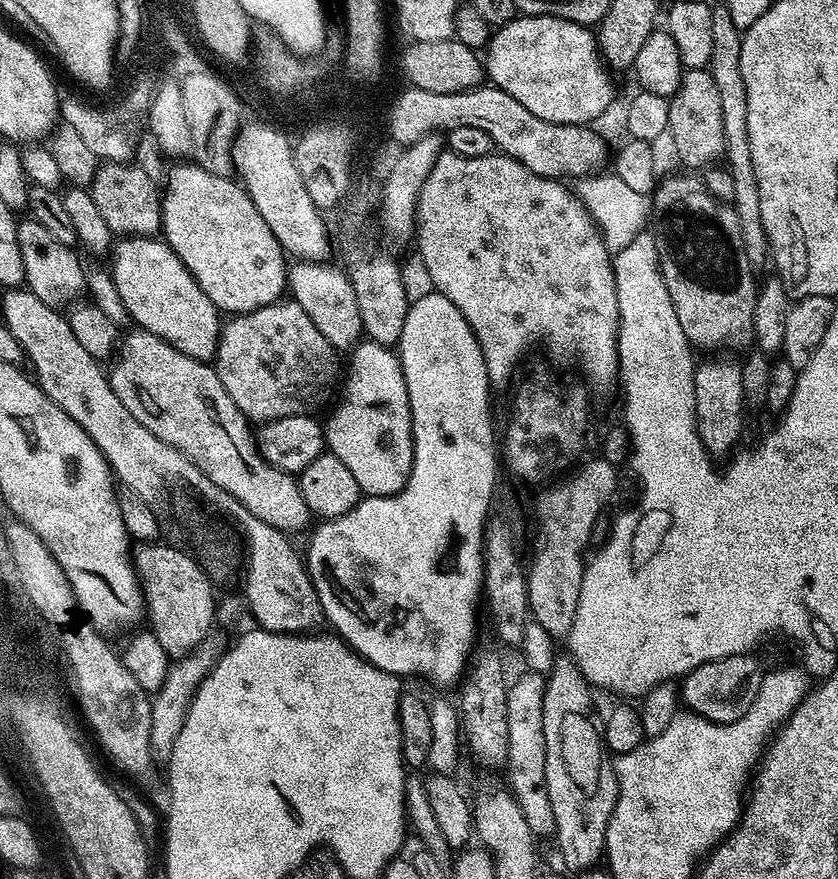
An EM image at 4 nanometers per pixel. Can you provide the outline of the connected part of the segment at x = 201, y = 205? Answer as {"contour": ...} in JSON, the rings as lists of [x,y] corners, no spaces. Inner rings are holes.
{"contour":[[[180,164],[169,171],[160,202],[162,238],[178,254],[186,270],[202,286],[206,298],[224,314],[253,312],[281,299],[289,287],[290,264],[279,236],[275,236],[244,185],[230,176],[212,174],[197,164]]]}

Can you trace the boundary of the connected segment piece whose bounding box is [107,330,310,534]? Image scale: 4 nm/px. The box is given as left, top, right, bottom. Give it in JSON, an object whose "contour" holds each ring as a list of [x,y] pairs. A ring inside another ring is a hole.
{"contour":[[[143,330],[135,331],[128,337],[123,337],[122,344],[125,344],[125,348],[121,350],[112,372],[110,368],[107,373],[108,384],[114,390],[118,402],[122,402],[122,406],[126,406],[126,410],[130,410],[132,417],[146,426],[150,434],[162,438],[162,442],[174,446],[182,455],[193,460],[206,479],[229,492],[242,506],[246,506],[246,510],[250,510],[250,514],[254,514],[254,518],[262,518],[262,522],[285,534],[302,531],[310,521],[310,513],[300,493],[297,477],[293,473],[278,470],[264,460],[249,417],[230,398],[215,367],[211,363],[182,354],[154,334]]]}

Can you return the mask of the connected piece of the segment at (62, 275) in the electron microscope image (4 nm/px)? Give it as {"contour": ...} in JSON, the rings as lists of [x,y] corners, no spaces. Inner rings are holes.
{"contour":[[[31,218],[17,225],[19,234],[19,252],[22,254],[25,285],[46,305],[62,308],[62,305],[73,303],[87,285],[87,273],[74,252],[73,247],[58,242],[41,223]]]}

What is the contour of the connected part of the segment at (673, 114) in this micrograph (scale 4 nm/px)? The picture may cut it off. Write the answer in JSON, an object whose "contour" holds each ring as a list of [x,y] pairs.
{"contour":[[[703,68],[687,69],[680,80],[680,89],[670,97],[668,105],[668,132],[677,154],[688,164],[715,165],[724,155],[726,130],[722,124],[722,98],[718,98],[718,86],[714,86],[712,73]]]}

